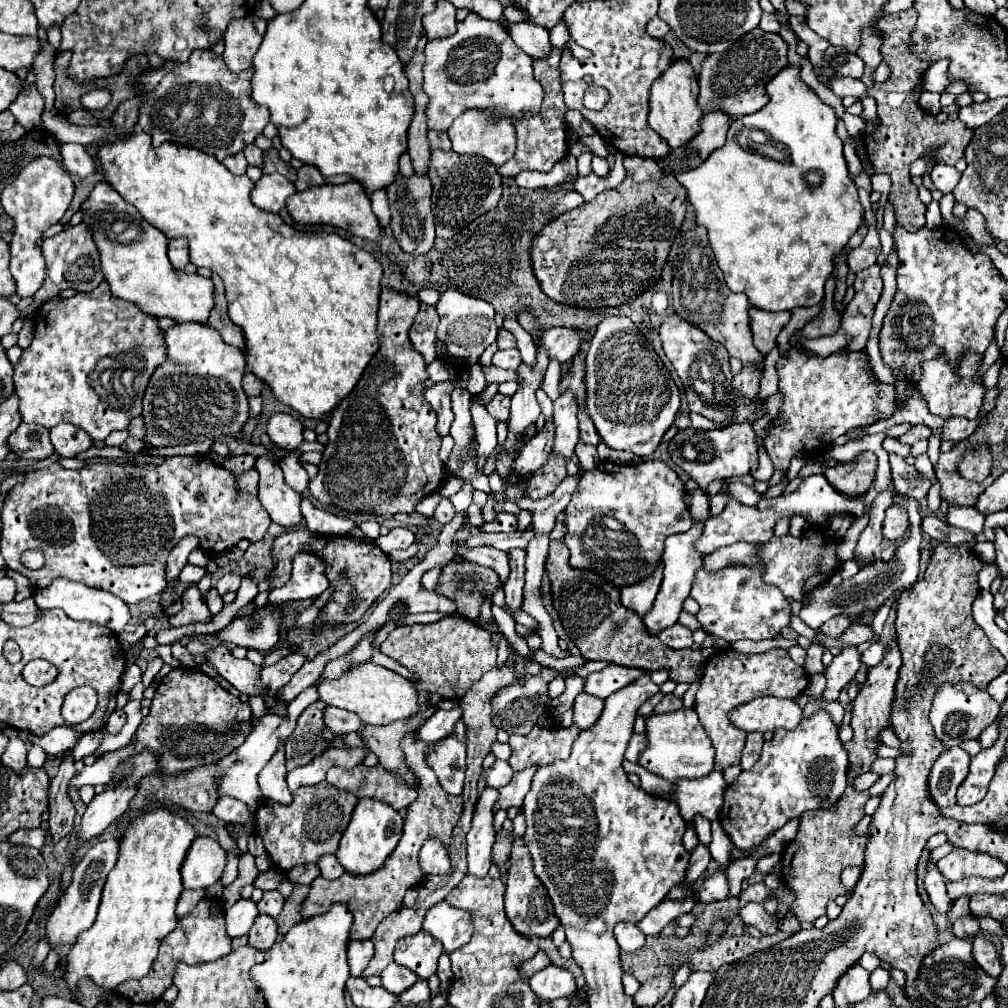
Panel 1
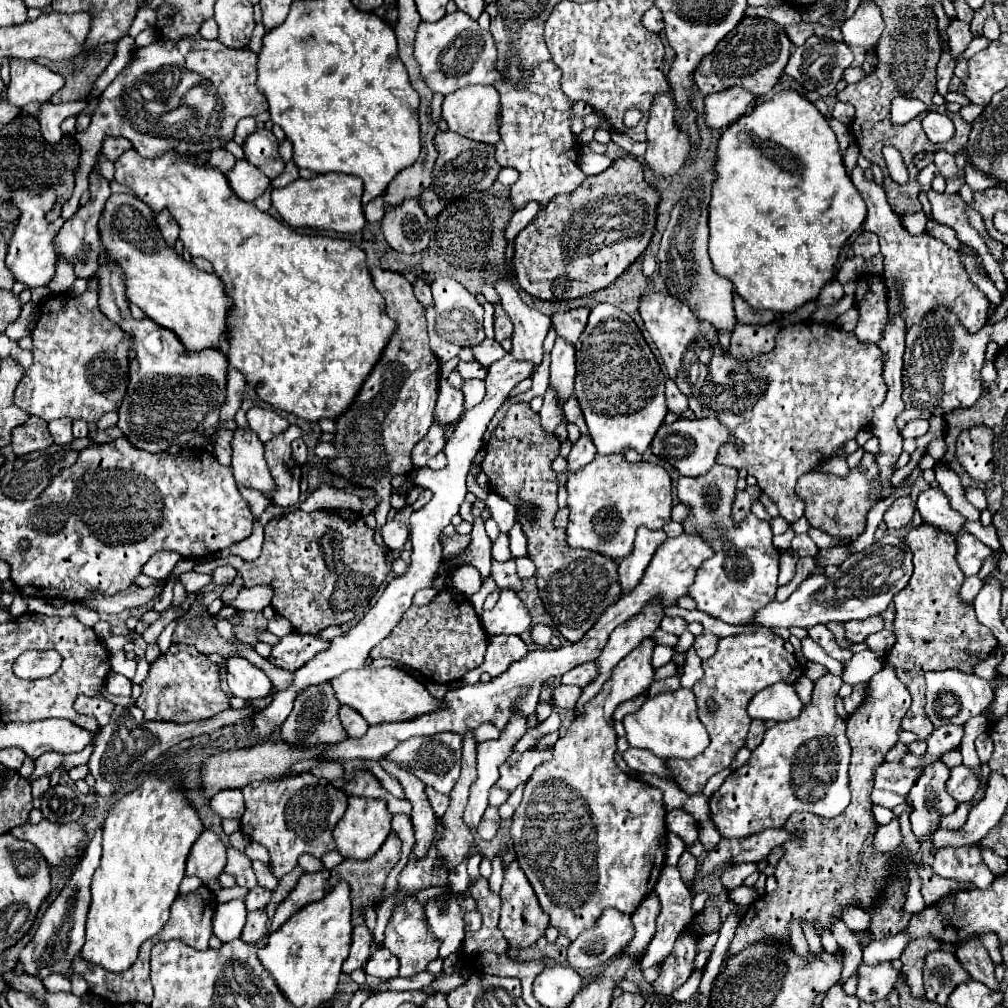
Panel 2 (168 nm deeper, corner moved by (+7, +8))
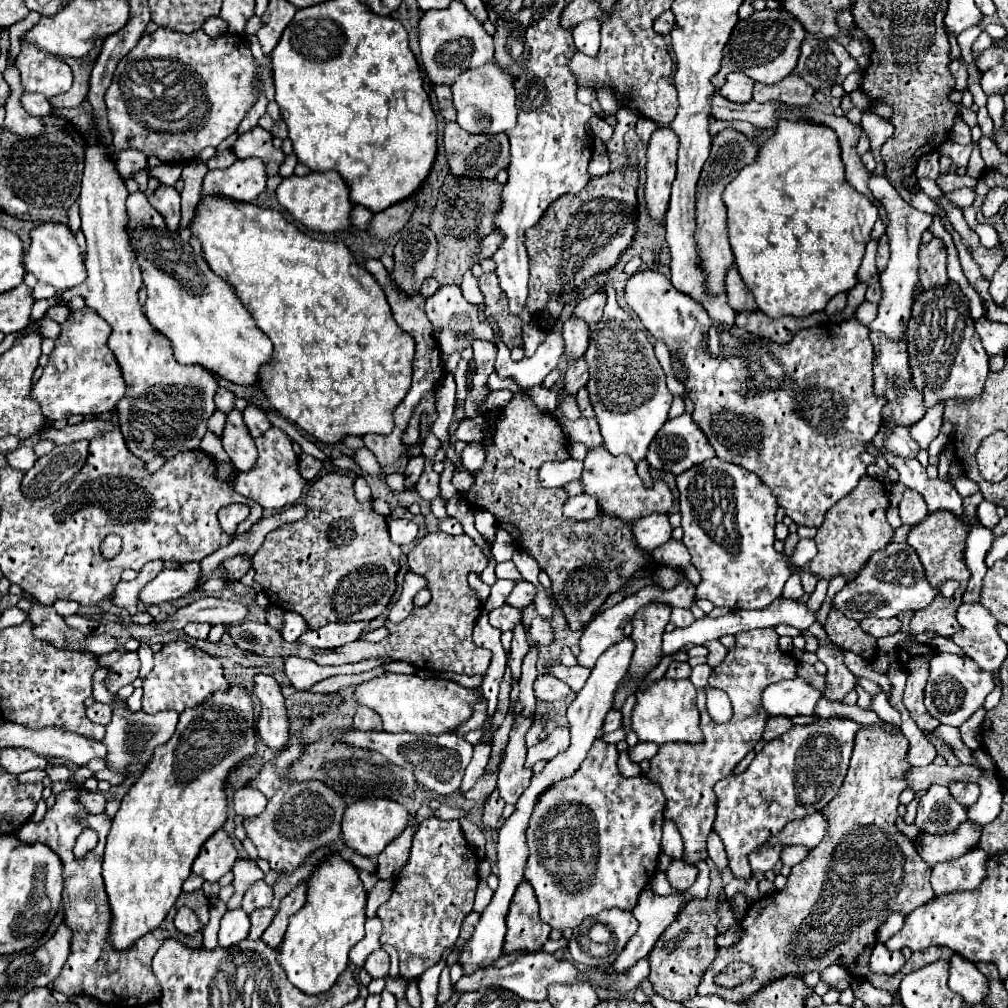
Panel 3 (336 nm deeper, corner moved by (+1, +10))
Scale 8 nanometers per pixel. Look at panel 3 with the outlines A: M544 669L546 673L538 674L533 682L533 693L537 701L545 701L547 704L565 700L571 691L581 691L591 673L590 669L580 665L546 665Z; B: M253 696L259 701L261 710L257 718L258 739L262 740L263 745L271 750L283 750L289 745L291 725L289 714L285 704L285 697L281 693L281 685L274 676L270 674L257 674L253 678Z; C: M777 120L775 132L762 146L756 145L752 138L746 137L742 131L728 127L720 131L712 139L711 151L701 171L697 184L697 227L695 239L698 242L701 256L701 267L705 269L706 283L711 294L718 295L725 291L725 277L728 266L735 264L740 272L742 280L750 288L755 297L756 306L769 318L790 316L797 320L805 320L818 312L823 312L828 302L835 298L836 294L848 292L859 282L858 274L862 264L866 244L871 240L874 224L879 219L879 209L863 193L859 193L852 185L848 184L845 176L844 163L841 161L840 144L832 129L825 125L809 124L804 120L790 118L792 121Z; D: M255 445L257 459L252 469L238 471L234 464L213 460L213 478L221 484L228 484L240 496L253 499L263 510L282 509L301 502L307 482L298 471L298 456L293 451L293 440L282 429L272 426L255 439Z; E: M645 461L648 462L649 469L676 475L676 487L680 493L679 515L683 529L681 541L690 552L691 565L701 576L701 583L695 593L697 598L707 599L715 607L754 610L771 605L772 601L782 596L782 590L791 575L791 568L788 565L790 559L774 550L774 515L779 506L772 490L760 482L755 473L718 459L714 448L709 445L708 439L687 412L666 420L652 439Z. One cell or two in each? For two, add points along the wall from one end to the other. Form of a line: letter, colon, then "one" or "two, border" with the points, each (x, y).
A: two, border (546, 673), (559, 678), (571, 690)
B: one
C: two, border (759, 146), (753, 161), (744, 166), (722, 191), (727, 216), (727, 237), (734, 263)
D: one
E: two, border (715, 456), (694, 464), (676, 476)

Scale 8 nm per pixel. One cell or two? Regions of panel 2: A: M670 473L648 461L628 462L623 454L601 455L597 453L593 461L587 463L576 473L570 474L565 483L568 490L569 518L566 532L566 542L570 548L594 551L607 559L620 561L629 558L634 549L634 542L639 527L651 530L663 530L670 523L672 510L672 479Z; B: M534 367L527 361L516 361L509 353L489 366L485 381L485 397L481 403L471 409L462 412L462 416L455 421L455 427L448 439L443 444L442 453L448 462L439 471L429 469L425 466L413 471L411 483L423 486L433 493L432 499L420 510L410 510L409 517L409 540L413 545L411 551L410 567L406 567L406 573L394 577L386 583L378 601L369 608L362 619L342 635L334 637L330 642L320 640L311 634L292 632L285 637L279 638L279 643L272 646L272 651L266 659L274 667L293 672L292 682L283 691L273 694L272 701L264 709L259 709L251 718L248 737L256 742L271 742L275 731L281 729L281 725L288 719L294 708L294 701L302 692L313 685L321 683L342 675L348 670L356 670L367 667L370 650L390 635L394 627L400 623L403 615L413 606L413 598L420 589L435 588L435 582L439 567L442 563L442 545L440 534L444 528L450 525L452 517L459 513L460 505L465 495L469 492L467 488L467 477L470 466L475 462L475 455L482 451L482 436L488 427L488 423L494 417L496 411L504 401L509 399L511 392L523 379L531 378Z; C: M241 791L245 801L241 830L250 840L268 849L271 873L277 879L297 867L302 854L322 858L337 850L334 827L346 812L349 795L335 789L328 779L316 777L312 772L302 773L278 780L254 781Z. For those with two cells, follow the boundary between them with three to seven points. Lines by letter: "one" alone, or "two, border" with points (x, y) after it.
A: one
B: two, border (329, 642), (324, 649), (292, 671)
C: one

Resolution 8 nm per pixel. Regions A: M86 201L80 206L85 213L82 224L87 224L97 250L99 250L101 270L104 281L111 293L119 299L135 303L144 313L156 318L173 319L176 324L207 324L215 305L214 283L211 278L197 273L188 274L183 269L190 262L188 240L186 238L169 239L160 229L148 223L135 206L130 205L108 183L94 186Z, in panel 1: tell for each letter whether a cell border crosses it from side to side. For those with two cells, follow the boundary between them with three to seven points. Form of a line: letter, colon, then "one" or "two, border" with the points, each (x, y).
A: two, border (170, 239), (166, 246), (166, 256), (177, 269), (182, 270)

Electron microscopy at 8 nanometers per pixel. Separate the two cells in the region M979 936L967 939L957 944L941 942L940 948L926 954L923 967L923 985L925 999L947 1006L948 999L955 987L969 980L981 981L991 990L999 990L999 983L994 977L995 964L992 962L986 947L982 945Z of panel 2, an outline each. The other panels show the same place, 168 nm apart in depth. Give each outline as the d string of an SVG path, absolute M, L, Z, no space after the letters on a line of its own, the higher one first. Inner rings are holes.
M979 936L957 943L956 955L962 967L970 972L972 980L981 981L991 990L999 990L999 983L994 977L995 964L982 944Z
M941 942L940 948L926 954L923 967L925 999L947 1006L948 999L960 983L972 980L956 955L957 944Z

